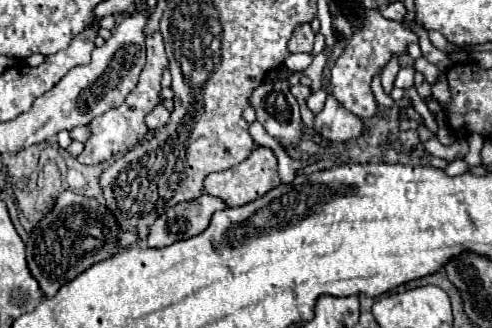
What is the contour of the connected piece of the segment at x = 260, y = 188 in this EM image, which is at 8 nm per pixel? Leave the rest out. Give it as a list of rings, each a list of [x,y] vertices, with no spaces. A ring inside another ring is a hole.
[[[257,147],[241,165],[235,165],[231,169],[219,171],[219,173],[209,173],[205,179],[205,193],[221,197],[229,207],[239,207],[239,205],[245,205],[245,203],[251,203],[251,201],[263,197],[267,191],[275,189],[280,184],[275,153],[269,147]]]

